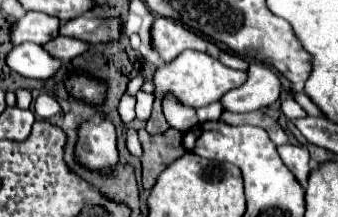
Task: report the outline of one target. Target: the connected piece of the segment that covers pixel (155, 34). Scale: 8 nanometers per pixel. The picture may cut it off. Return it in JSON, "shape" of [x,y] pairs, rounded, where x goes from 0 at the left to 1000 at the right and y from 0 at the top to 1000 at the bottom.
{"shape":[[[464,78],[453,124],[447,124],[447,217],[459,217],[464,253],[500,290],[512,281],[524,253],[536,253],[547,226],[577,226],[595,244],[624,253],[630,272],[648,272],[660,300],[683,309],[683,318],[707,318],[707,327],[731,327],[737,290],[719,263],[701,253],[678,253],[666,235],[654,235],[636,198],[624,198],[607,171],[589,171],[565,143],[553,143],[547,124],[512,106],[494,78]]]}

